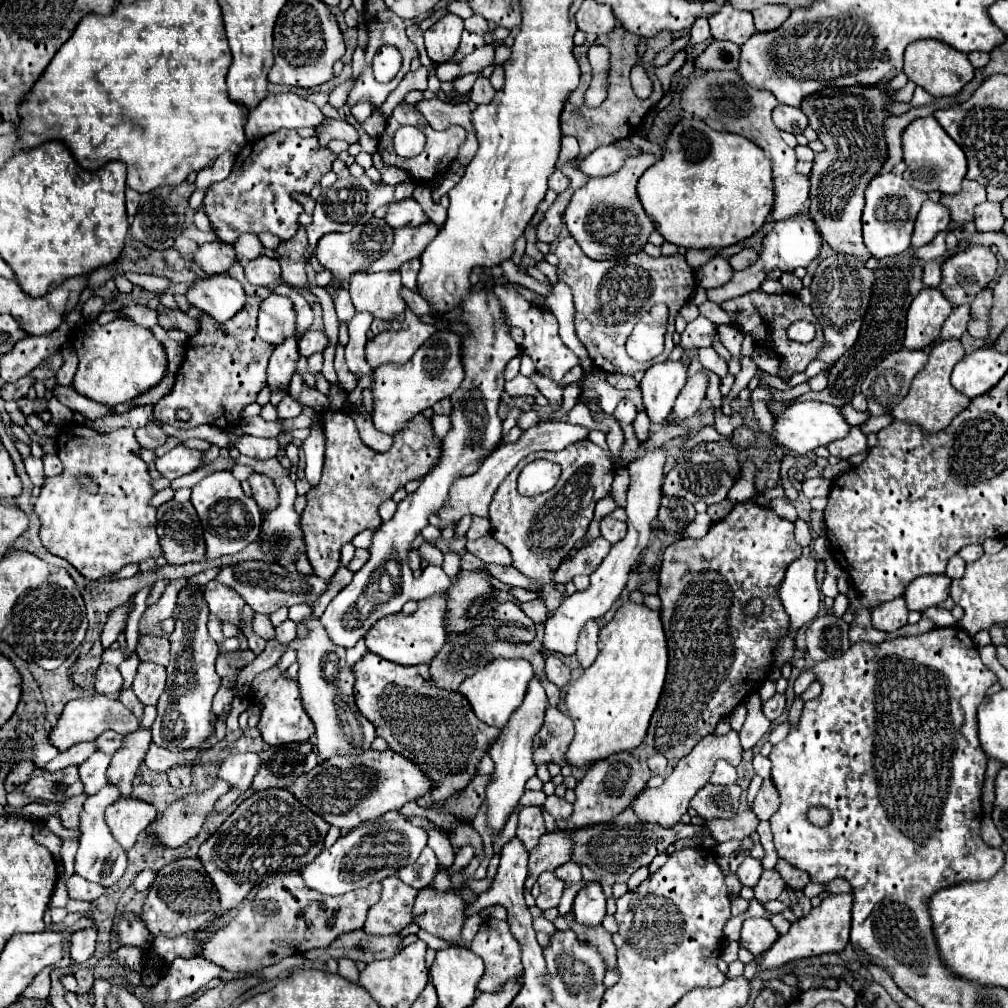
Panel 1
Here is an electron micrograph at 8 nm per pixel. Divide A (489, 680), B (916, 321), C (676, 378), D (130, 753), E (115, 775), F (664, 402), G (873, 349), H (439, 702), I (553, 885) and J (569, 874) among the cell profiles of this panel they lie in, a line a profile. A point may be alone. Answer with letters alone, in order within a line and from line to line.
A
B
C F
D E
G
H
I
J

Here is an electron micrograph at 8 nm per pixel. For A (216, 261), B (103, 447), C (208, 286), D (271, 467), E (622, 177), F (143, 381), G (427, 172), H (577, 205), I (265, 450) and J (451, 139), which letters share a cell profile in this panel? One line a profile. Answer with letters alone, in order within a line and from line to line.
A
B
C
D
E H
F
G J
I

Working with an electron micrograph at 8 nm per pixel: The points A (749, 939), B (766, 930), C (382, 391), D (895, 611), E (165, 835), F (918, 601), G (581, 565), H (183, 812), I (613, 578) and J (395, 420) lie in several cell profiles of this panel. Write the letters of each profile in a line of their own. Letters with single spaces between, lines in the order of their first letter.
A B
C J
D
E H
F
G
I

